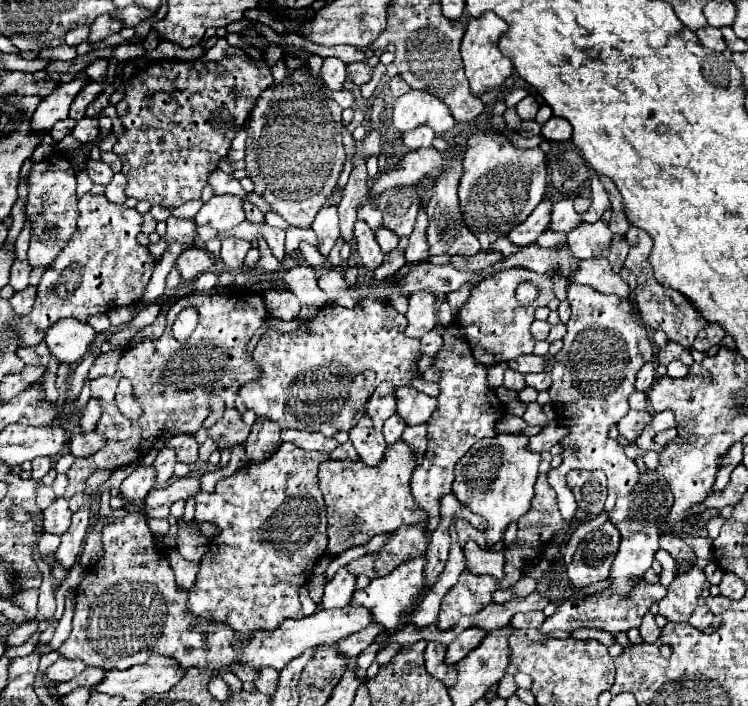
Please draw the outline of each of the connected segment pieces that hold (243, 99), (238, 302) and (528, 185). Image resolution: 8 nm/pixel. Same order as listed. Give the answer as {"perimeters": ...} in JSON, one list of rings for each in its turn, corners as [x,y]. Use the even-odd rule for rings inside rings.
{"perimeters":[[[[218,38],[218,42],[198,60],[158,60],[140,68],[126,84],[124,98],[116,104],[116,112],[126,134],[118,138],[112,150],[122,160],[122,174],[128,180],[126,196],[166,208],[198,200],[208,176],[218,168],[218,162],[226,158],[234,134],[250,116],[260,94],[272,84],[274,78],[270,68],[262,60],[250,58],[244,50],[230,46],[226,38]]],[[[228,286],[228,288],[212,288],[208,292],[202,292],[202,300],[198,296],[184,298],[182,302],[174,304],[168,312],[168,322],[164,328],[164,334],[156,340],[144,340],[138,342],[126,350],[122,350],[118,360],[118,370],[114,376],[100,376],[90,382],[92,396],[98,398],[102,416],[96,424],[96,432],[106,438],[106,446],[98,450],[92,456],[76,458],[72,468],[68,470],[68,488],[62,498],[58,498],[54,504],[50,504],[44,510],[44,530],[50,534],[64,534],[70,526],[72,512],[68,508],[70,498],[76,492],[82,492],[86,486],[86,478],[94,474],[96,470],[118,470],[124,466],[130,466],[138,462],[144,454],[152,450],[156,440],[166,434],[196,434],[202,428],[202,422],[208,416],[208,392],[218,392],[224,396],[226,412],[222,418],[210,429],[211,438],[218,440],[218,450],[231,449],[235,444],[245,444],[248,436],[248,426],[244,424],[240,412],[234,408],[234,398],[242,384],[258,378],[258,370],[254,368],[252,358],[244,356],[244,348],[248,340],[254,336],[254,332],[260,328],[262,320],[268,316],[264,308],[264,300],[254,294],[252,290],[244,286]],[[184,302],[196,304],[200,308],[200,322],[194,334],[186,342],[178,342],[172,336],[170,326],[174,324],[176,314],[188,306]],[[126,378],[132,384],[134,398],[142,406],[142,416],[138,420],[128,420],[122,416],[122,412],[116,406],[114,394],[118,388],[118,382]]],[[[478,130],[468,140],[462,162],[464,174],[458,184],[458,198],[466,226],[474,230],[482,250],[490,250],[496,238],[506,236],[514,226],[522,224],[546,194],[546,158],[540,148],[520,150],[510,140],[494,130]],[[520,172],[520,176],[510,176]]]]}

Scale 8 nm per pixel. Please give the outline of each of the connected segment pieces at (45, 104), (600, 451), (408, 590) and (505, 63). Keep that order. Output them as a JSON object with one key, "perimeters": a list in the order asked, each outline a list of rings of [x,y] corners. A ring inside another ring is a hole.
{"perimeters":[[[[76,76],[72,82],[68,84],[58,84],[56,90],[42,98],[42,102],[38,104],[34,116],[30,118],[30,128],[34,132],[46,132],[50,130],[58,120],[68,118],[68,110],[70,104],[74,100],[74,96],[82,90],[82,86],[86,84],[86,78]]],[[[570,284],[568,302],[572,306],[572,316],[568,320],[564,346],[552,360],[552,386],[548,388],[556,408],[556,422],[570,430],[562,442],[562,464],[548,472],[548,482],[558,494],[558,510],[566,522],[570,522],[578,510],[578,506],[574,506],[572,490],[566,486],[566,474],[572,468],[598,468],[606,472],[608,495],[604,512],[608,514],[614,508],[616,498],[626,496],[638,484],[638,466],[624,454],[624,448],[616,440],[608,438],[608,430],[626,416],[628,396],[634,392],[636,374],[654,356],[648,332],[630,300],[622,300],[614,294],[598,294],[590,286]],[[574,446],[580,450],[576,456],[568,452]]],[[[420,554],[418,558],[410,558],[410,562],[402,562],[402,566],[396,566],[390,574],[374,578],[364,590],[356,590],[352,596],[352,604],[366,606],[372,612],[374,622],[382,624],[386,630],[398,628],[398,622],[402,622],[402,618],[410,622],[416,608],[424,600],[424,592],[426,592],[424,564],[426,564],[426,554]]],[[[486,12],[482,18],[472,18],[466,28],[460,54],[462,54],[466,78],[470,82],[470,90],[474,96],[482,96],[492,88],[500,88],[504,80],[512,74],[512,62],[498,50],[498,38],[506,28],[508,28],[506,22],[492,12]]]]}

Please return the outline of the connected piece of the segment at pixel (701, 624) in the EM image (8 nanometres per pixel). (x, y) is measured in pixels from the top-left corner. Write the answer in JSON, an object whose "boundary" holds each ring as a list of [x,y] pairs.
{"boundary":[[[700,606],[700,608],[694,610],[688,622],[696,629],[704,630],[704,628],[708,628],[712,624],[712,620],[714,620],[714,614],[710,614],[708,606]]]}

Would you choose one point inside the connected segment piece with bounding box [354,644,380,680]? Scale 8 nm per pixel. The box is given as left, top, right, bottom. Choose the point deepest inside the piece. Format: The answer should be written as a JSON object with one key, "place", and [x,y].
{"place":[365,659]}

